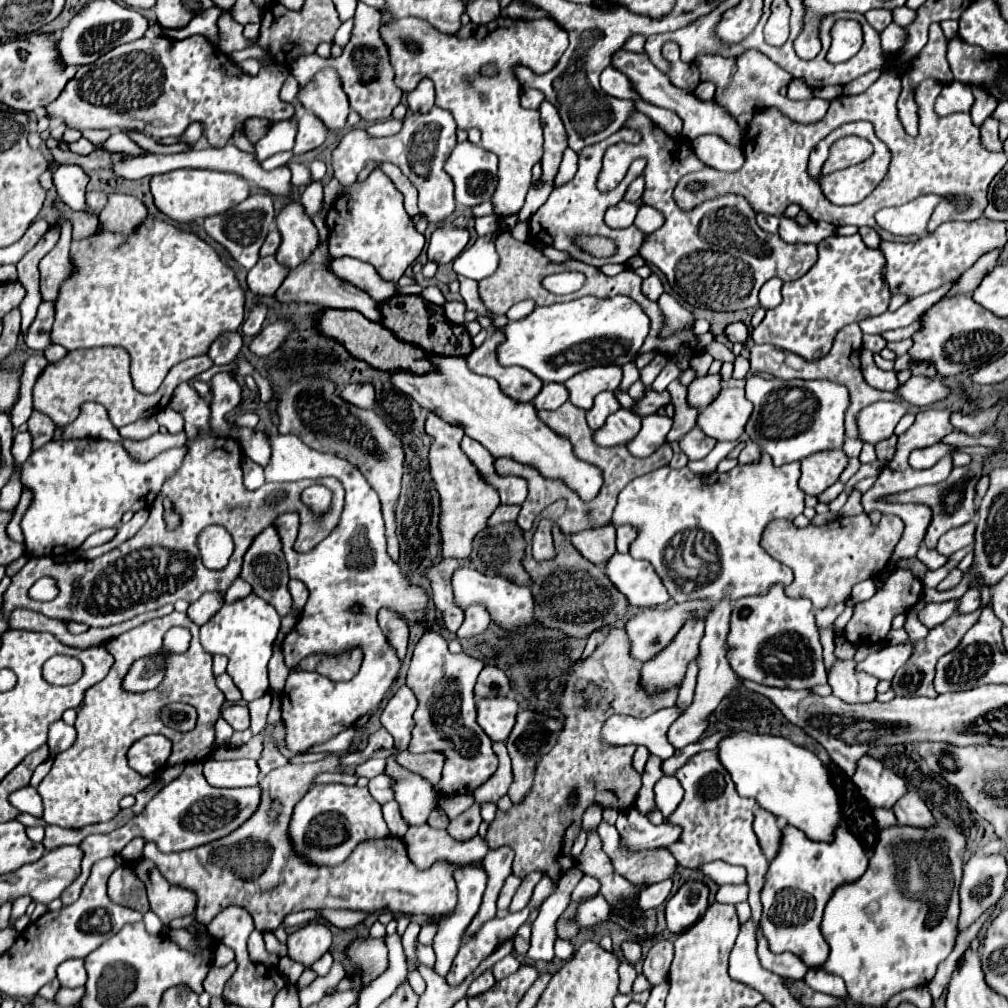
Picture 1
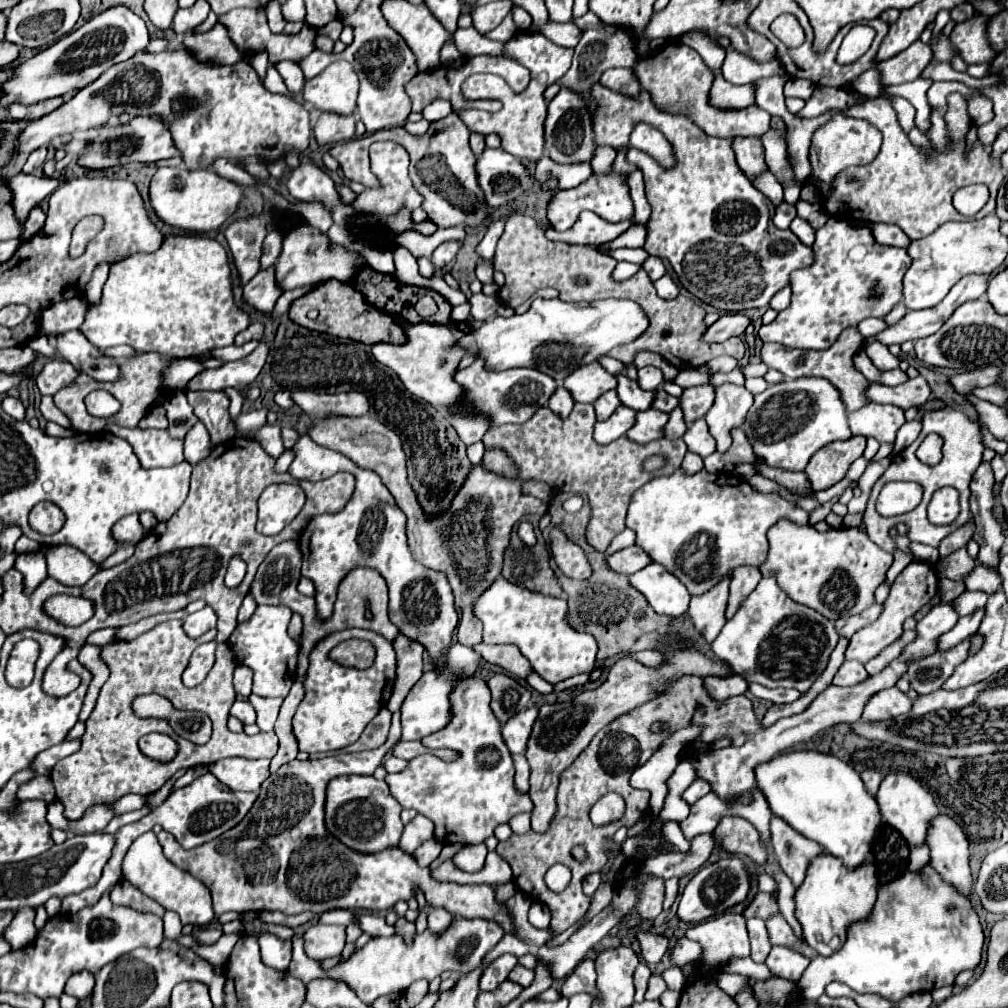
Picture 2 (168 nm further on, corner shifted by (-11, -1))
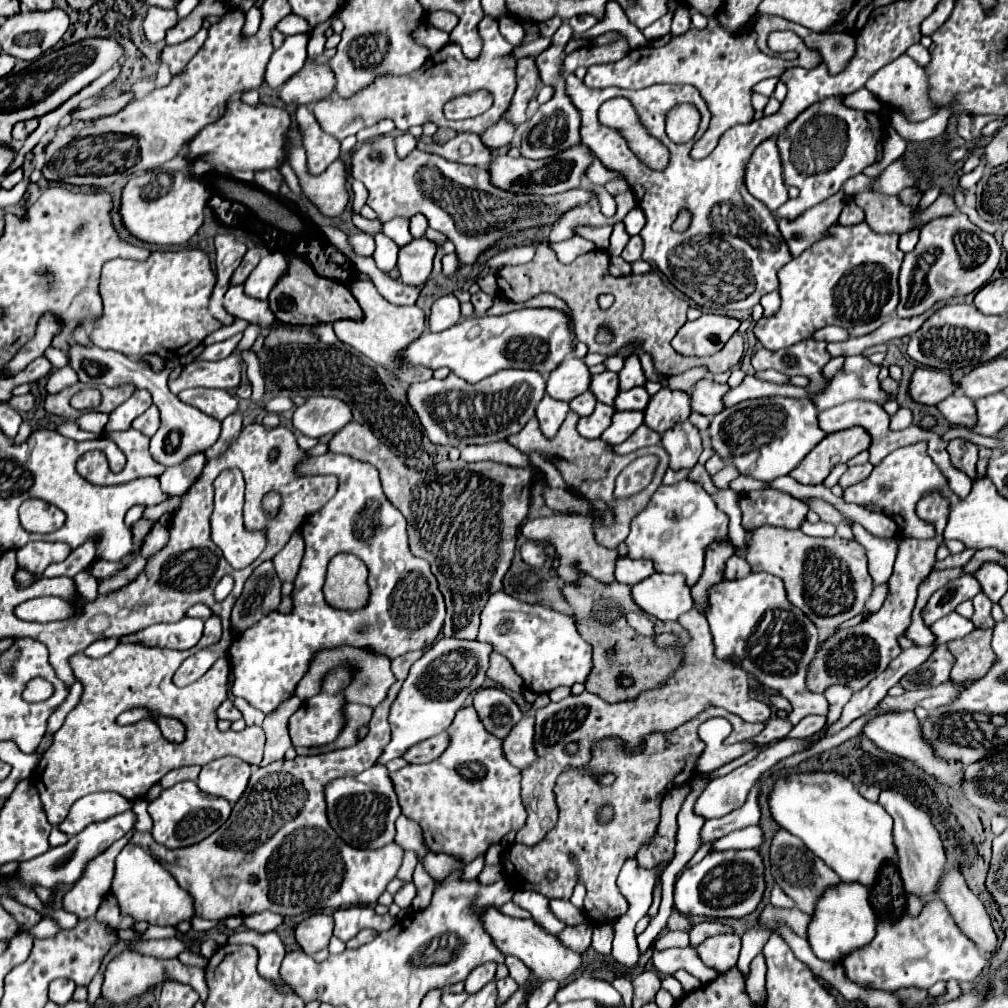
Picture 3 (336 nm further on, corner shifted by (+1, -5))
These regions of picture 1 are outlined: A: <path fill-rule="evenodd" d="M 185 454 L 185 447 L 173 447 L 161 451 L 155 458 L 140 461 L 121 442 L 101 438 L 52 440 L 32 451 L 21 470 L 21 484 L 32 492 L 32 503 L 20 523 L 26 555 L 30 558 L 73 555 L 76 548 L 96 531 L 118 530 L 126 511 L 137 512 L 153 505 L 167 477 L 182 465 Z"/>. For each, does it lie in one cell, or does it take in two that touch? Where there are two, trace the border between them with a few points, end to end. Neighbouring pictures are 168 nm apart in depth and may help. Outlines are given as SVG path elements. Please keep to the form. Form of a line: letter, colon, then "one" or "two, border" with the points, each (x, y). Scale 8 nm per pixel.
A: one

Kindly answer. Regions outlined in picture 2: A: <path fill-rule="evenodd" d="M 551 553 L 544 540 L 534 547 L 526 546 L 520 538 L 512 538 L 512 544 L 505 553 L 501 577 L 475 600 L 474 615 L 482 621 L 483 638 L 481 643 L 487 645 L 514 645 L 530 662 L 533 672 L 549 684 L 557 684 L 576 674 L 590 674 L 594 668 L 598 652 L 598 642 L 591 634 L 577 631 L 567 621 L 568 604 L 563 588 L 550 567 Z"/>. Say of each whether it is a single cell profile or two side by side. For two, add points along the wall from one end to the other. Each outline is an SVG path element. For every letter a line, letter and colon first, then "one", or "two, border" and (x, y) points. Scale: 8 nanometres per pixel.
A: two, border (501, 577), (503, 576), (512, 583), (526, 587), (531, 591), (565, 598)

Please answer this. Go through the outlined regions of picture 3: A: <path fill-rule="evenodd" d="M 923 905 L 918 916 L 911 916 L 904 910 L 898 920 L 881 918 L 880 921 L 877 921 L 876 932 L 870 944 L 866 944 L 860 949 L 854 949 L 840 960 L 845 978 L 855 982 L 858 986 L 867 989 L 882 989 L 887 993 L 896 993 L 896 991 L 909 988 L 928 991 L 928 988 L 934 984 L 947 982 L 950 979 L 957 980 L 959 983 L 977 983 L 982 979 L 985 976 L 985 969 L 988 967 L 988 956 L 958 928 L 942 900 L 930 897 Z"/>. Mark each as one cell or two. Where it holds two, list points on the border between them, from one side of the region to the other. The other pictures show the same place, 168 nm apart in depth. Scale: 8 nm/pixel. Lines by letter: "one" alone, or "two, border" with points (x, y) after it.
A: one

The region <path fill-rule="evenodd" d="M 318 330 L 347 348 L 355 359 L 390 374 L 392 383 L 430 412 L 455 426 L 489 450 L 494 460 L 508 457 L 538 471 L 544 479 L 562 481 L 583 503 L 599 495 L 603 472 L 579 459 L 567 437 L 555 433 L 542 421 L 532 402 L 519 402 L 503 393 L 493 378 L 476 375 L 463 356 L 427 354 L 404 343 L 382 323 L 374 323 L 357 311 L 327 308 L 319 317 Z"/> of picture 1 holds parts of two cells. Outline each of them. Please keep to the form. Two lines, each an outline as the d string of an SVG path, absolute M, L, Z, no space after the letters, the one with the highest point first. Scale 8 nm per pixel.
M327 308L319 317L318 330L323 336L332 337L347 348L355 359L368 363L373 369L387 374L395 371L408 371L422 376L435 372L435 367L428 359L428 354L419 347L404 343L382 323L374 323L357 311Z
M428 354L435 372L422 376L408 371L390 374L392 383L430 412L455 426L460 426L463 435L475 439L489 450L494 460L508 457L538 471L544 479L562 481L574 491L583 503L599 495L603 488L603 472L579 459L567 437L555 433L542 421L532 402L519 402L503 393L493 378L476 375L469 369L463 356L437 356Z

